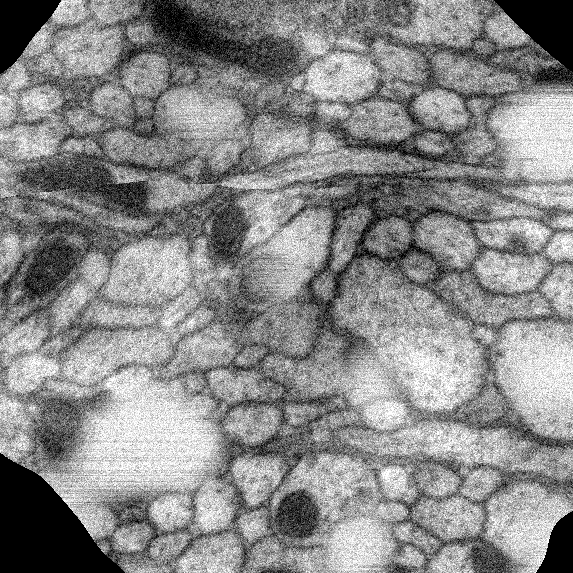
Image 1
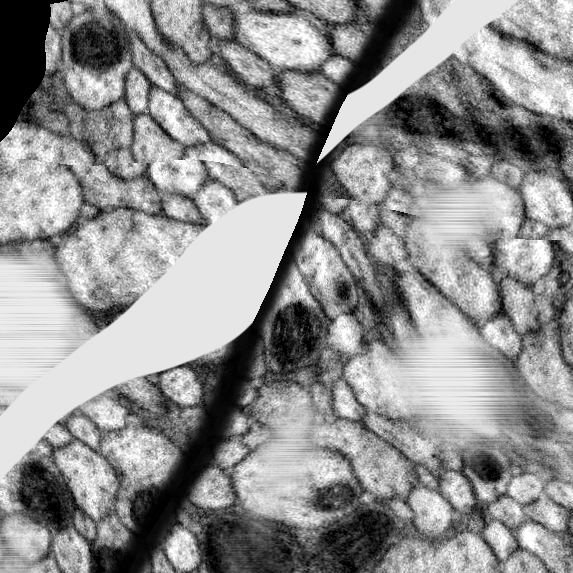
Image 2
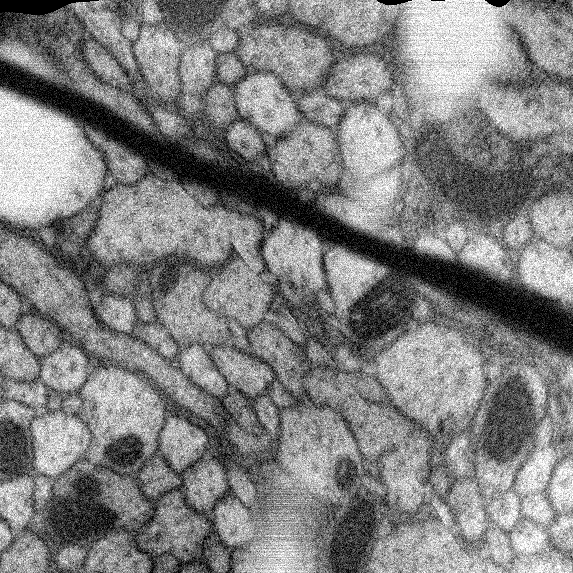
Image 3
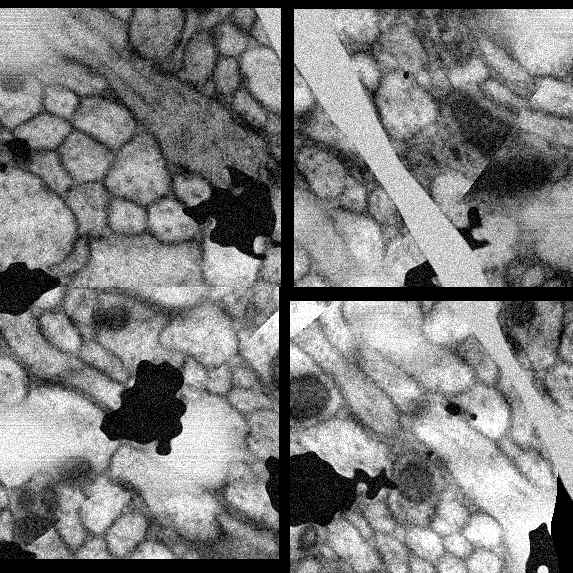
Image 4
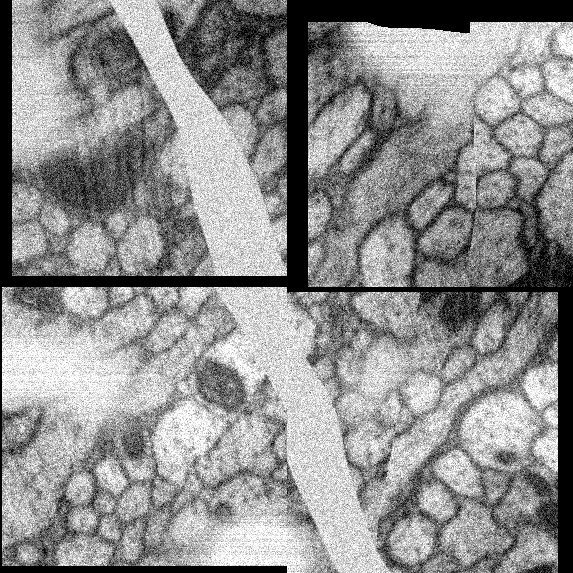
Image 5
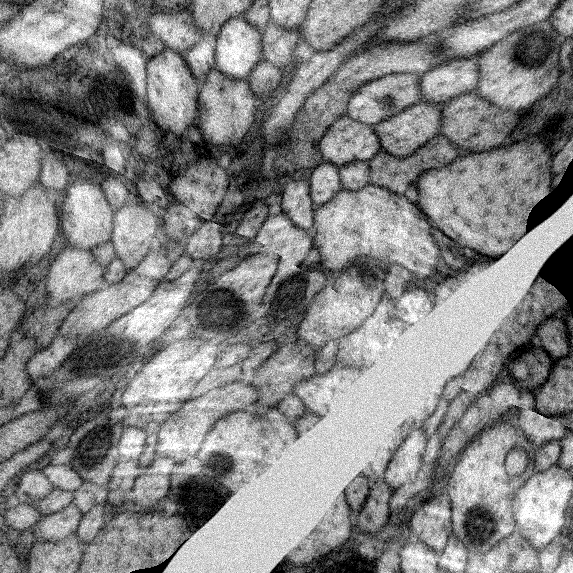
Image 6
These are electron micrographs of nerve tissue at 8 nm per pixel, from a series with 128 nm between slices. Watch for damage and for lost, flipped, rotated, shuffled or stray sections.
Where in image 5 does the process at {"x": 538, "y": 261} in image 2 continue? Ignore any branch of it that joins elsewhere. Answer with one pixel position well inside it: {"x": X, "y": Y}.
{"x": 83, "y": 296}

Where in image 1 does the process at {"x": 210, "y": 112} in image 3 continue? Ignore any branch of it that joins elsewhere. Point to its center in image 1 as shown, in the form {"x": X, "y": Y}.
{"x": 477, "y": 142}

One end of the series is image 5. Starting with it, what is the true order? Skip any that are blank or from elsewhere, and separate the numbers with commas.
5, 4, 3, 6, 1, 2

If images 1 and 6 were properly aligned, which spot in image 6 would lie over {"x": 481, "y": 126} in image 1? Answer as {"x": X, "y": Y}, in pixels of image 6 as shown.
{"x": 273, "y": 17}

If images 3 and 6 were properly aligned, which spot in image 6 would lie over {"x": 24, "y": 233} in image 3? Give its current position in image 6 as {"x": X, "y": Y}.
{"x": 486, "y": 261}

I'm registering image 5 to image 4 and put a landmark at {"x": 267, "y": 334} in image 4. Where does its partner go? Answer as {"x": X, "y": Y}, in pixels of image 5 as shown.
{"x": 242, "y": 348}

